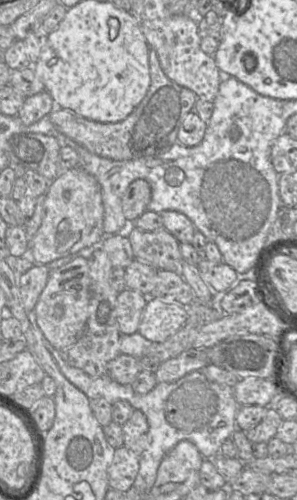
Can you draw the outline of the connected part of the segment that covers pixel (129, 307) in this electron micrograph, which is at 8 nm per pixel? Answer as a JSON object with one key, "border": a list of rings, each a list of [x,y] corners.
{"border":[[[126,288],[117,296],[116,318],[121,335],[131,335],[138,332],[142,313],[149,296]]]}

